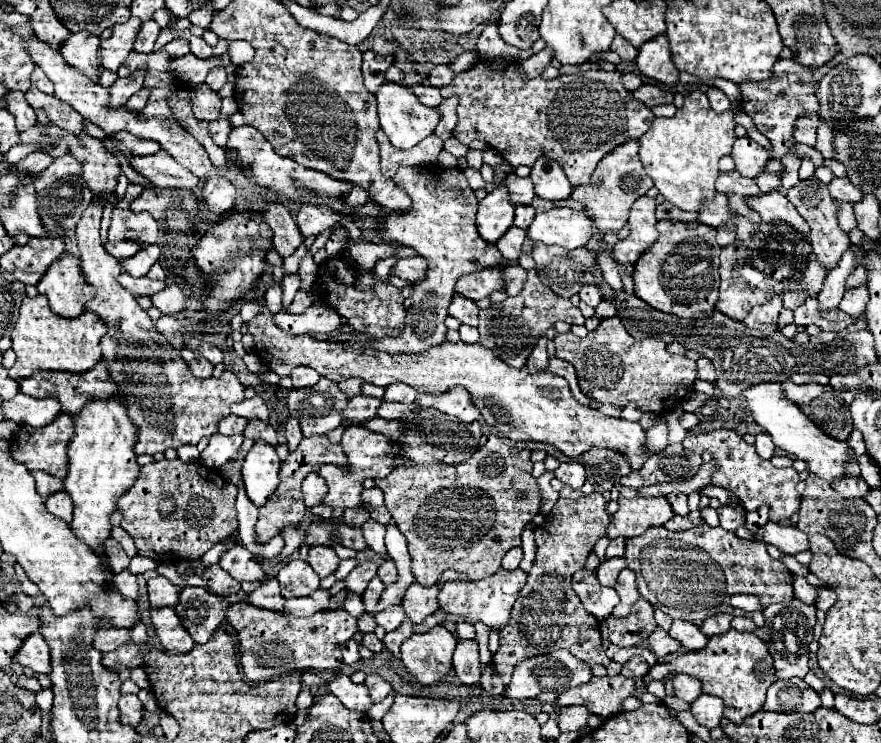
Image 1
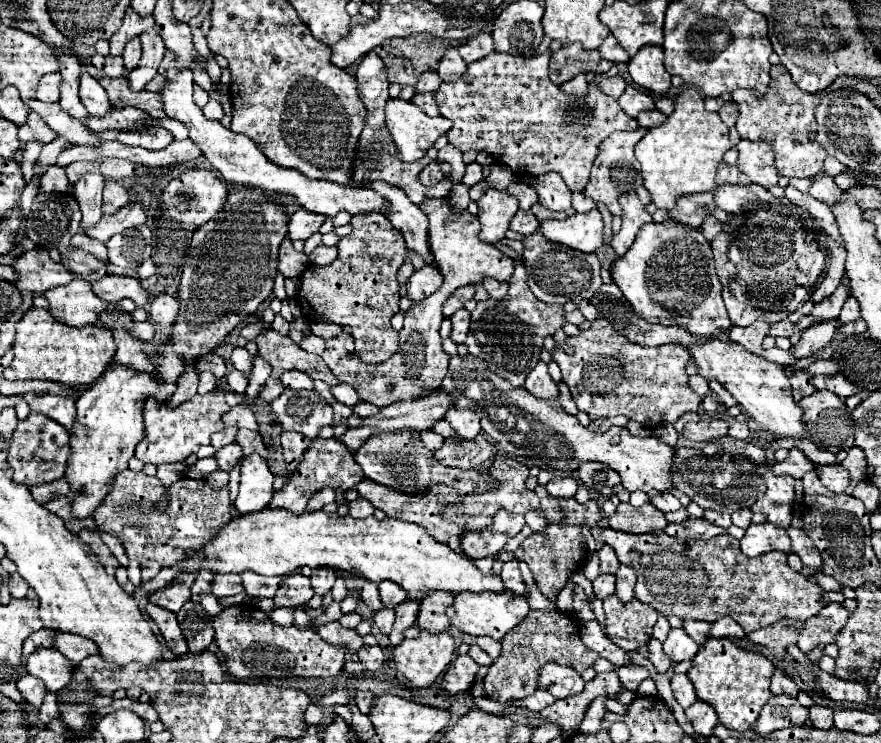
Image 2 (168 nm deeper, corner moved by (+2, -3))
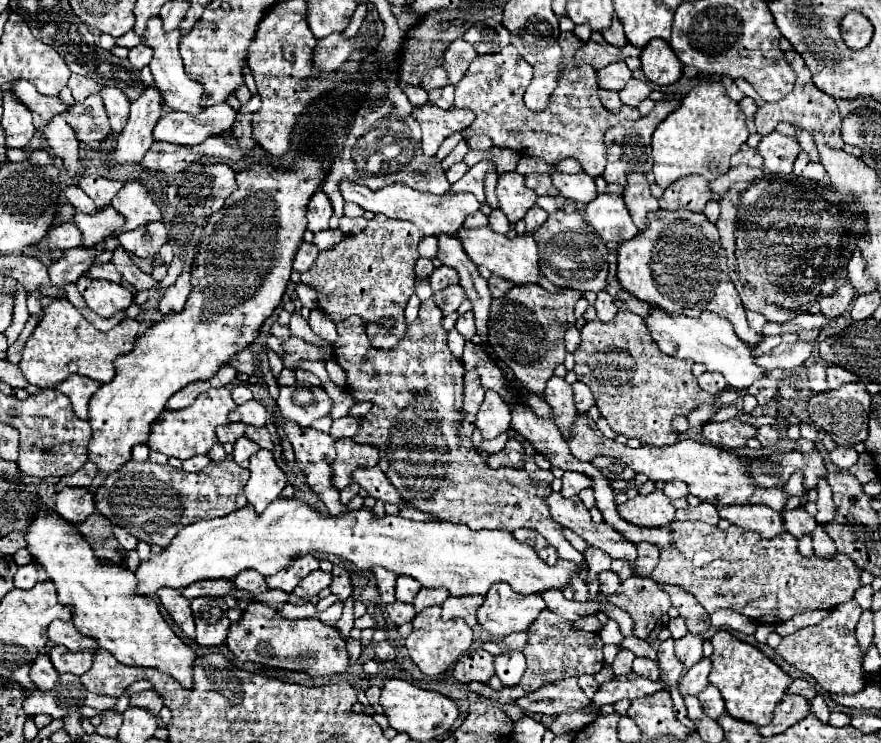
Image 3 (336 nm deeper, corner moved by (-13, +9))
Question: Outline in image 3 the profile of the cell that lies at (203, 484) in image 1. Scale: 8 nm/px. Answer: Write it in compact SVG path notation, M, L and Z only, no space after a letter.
M227 455L221 463L211 461L199 473L185 473L183 469L151 461L127 461L123 467L107 475L103 485L93 493L93 499L97 511L113 525L125 529L139 541L167 547L167 543L171 543L185 525L233 513L235 497L245 487L247 479L249 471L241 469L231 455Z

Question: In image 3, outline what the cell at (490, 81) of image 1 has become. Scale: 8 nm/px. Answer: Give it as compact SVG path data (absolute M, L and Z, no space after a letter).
M513 45L505 47L493 55L479 55L467 69L465 77L455 85L455 107L471 109L477 119L465 131L467 135L485 133L491 137L495 147L509 147L519 155L539 157L547 163L561 159L577 159L585 173L597 177L605 171L605 143L603 135L609 127L623 119L639 119L639 111L623 105L623 109L613 117L599 101L597 75L589 65L575 65L573 53L563 57L563 75L555 89L549 107L541 113L533 113L523 105L523 93L519 85L525 87L531 79L531 65L519 59Z

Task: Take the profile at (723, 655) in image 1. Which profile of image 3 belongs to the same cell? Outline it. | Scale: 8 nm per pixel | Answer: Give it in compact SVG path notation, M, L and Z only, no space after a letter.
M717 631L711 637L711 643L715 651L711 655L713 669L709 673L709 683L713 683L721 691L727 713L757 727L771 723L777 703L785 697L785 691L791 685L791 677L781 671L771 659L767 659L757 647L735 639L727 631Z

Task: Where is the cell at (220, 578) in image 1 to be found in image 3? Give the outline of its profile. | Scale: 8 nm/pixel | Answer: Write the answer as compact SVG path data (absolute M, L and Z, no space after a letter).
M243 571L235 577L235 587L241 591L251 591L251 593L263 593L267 591L265 577L259 575L257 571Z

